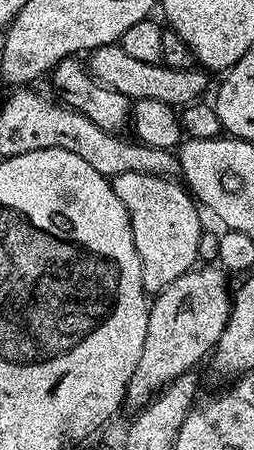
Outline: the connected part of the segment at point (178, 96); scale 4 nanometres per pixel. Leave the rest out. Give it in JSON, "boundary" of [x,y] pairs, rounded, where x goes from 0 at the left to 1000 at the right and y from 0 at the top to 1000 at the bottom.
{"boundary":[[[469,96],[402,100],[358,116],[343,124],[339,147],[390,184],[433,198],[465,198],[465,207],[496,207],[504,220],[638,224],[697,242],[720,242],[748,229],[799,222],[803,200],[815,198],[827,173],[823,160],[783,147],[748,153],[669,153],[634,138],[539,136],[528,127],[512,127],[512,118],[496,118],[496,109],[480,109]]]}

